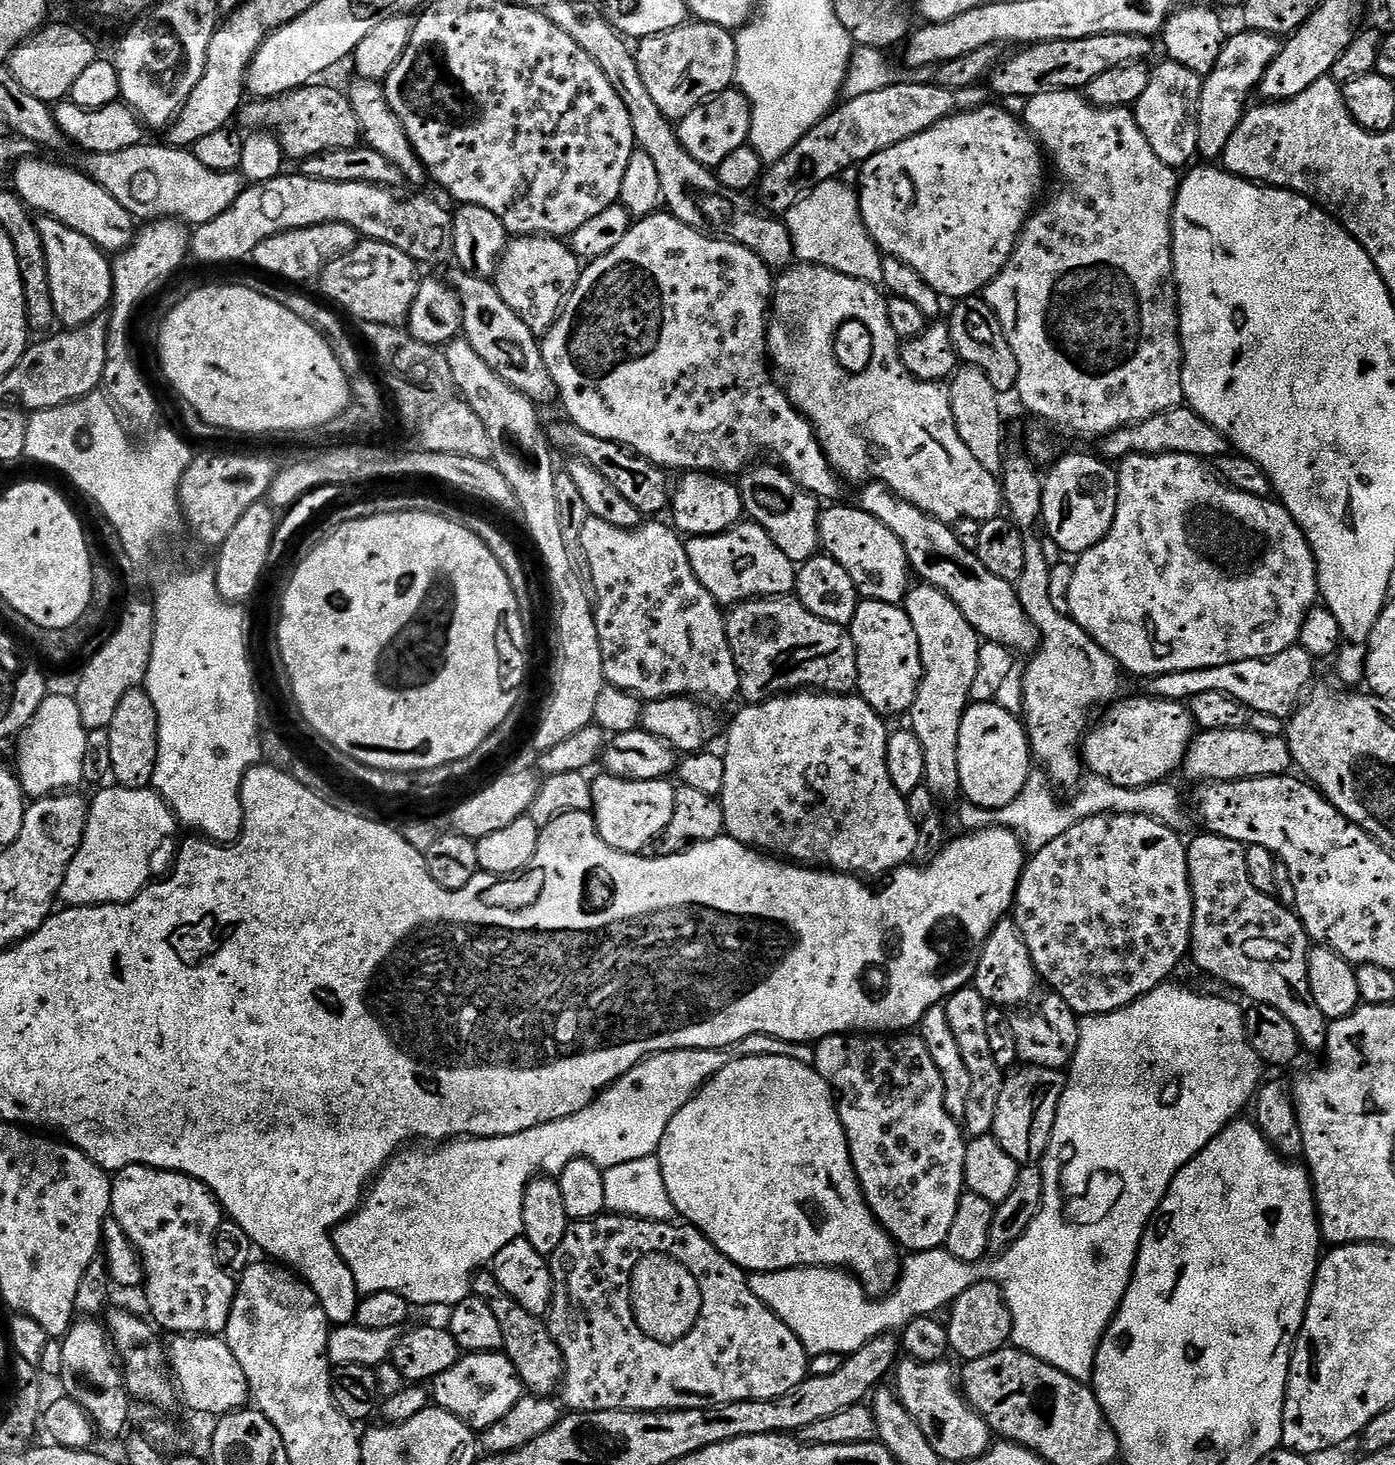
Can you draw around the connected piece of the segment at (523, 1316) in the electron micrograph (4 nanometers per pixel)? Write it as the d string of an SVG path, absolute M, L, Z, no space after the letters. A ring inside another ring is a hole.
M481 1270L476 1273L472 1282L472 1292L490 1306L494 1318L498 1318L498 1326L502 1329L502 1349L509 1362L518 1370L518 1378L524 1383L525 1389L534 1396L553 1395L552 1391L561 1387L564 1379L564 1360L560 1357L560 1347L554 1342L547 1327L542 1323L541 1317L530 1314L498 1286L491 1271Z

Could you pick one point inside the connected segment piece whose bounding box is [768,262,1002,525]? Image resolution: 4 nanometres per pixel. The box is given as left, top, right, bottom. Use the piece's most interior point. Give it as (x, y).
(881, 424)

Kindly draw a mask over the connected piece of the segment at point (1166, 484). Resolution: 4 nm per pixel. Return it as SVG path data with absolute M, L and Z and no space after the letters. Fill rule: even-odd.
M1167 452L1166 454L1158 454L1157 456L1128 456L1126 459L1119 461L1118 510L1114 514L1114 526L1110 526L1110 534L1106 534L1106 538L1102 542L1098 542L1090 550L1080 553L1078 559L1075 561L1072 573L1074 574L1074 582L1070 582L1068 615L1072 617L1074 622L1078 622L1078 626L1082 626L1082 630L1086 630L1086 634L1090 634L1090 638L1095 644L1102 646L1102 650L1106 650L1106 654L1110 654L1116 660L1116 663L1120 665L1125 673L1133 672L1136 676L1144 676L1143 678L1161 676L1162 674L1170 674L1171 672L1185 672L1186 670L1206 670L1214 666L1226 666L1230 662L1265 660L1274 654L1282 654L1282 650L1297 647L1302 622L1308 617L1308 613L1313 611L1318 604L1316 559L1312 553L1312 547L1308 545L1308 539L1302 534L1302 530L1294 522L1294 518L1275 499L1259 500L1250 494L1242 494L1238 490L1228 487L1227 484L1217 479L1213 469L1201 457L1187 456L1186 454L1178 454L1177 452Z

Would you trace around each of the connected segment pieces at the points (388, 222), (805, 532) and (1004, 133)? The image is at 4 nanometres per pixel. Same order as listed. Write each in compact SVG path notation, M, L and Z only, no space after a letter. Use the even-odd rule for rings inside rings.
M281 174L261 184L245 187L239 198L229 206L218 218L199 225L190 236L190 252L204 264L228 264L231 260L245 260L262 242L271 236L283 232L293 232L303 228L313 228L315 224L345 224L354 229L365 240L386 242L390 246L398 246L402 254L406 254L417 265L444 264L453 259L452 222L453 213L442 205L427 200L424 196L412 196L403 200L395 196L395 191L379 184L363 184L362 182L322 182L311 180L299 174L287 176Z
M772 462L764 463L743 469L739 477L738 487L744 516L751 523L762 526L762 530L770 534L770 542L774 542L774 546L778 546L778 550L782 550L782 554L786 554L792 564L799 566L821 551L818 534L821 501L812 493L798 487L794 478L790 478L790 474L783 467Z
M992 107L975 108L969 112L957 112L955 116L948 116L942 122L930 126L930 130L922 134L914 134L914 138L906 138L906 142L898 142L898 146L890 146L890 150L882 150L882 154L874 154L874 158L870 158L858 168L861 218L864 220L870 238L884 256L898 258L898 262L904 262L906 266L910 266L910 270L916 270L918 274L922 274L926 286L930 286L942 298L948 299L949 296L949 301L952 302L983 293L987 284L1004 269L1006 262L1012 257L1016 243L1020 241L1020 231L1024 229L1024 224L1037 207L1041 199L1040 191L1044 188L1046 156L1040 145L1017 117L1015 120L1006 109Z

